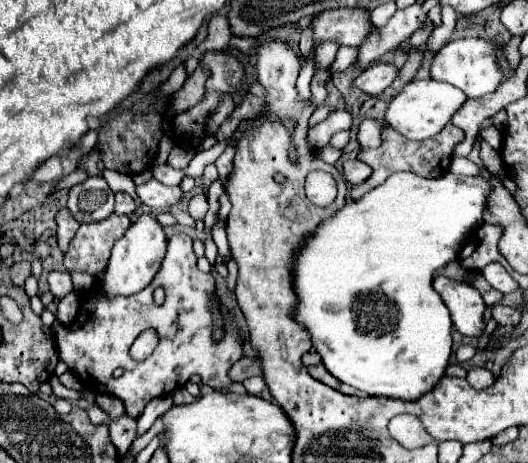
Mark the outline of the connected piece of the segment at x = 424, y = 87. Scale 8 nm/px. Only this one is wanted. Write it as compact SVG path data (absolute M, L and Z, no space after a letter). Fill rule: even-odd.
M415 79L405 85L405 89L391 101L385 119L395 131L405 135L407 139L431 139L451 121L453 113L457 113L465 105L465 101L467 95L461 89L455 89L455 85L447 85L435 79Z

